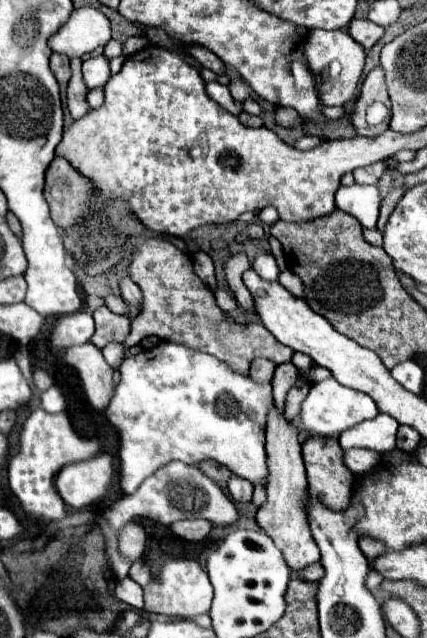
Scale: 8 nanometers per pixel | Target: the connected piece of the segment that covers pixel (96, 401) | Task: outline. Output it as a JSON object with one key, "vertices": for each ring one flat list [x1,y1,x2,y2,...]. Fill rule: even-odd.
{"vertices":[[92,342,70,346,64,352,64,360,76,368,92,408,104,410,112,398,114,370,104,360,100,348,96,348]]}

